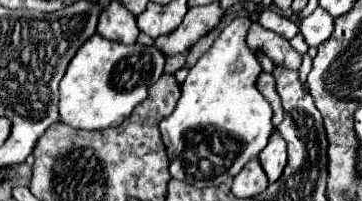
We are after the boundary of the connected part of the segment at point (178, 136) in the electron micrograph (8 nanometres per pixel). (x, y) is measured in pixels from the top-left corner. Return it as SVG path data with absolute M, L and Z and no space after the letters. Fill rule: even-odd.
M237 16L223 28L211 50L189 70L175 110L159 124L163 144L171 152L169 172L175 180L223 184L229 178L229 168L241 170L269 142L271 106L255 88L261 66L245 42L249 24L247 16Z

